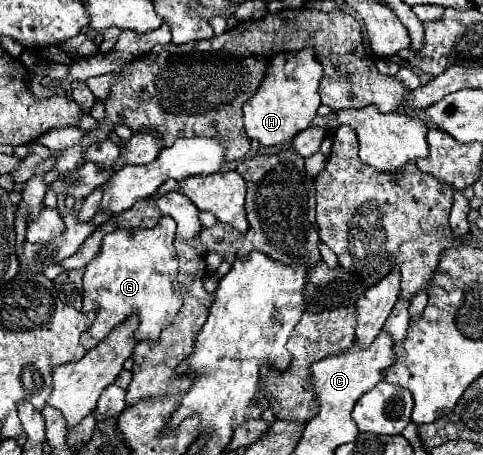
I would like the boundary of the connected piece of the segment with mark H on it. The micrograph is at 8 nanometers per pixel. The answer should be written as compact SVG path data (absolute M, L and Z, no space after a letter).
M311 48L299 52L281 52L271 58L267 76L257 90L257 94L243 106L245 132L251 140L257 140L261 146L279 146L291 144L291 140L305 128L311 126L311 120L317 116L319 100L319 80L323 76L321 64L315 60Z

